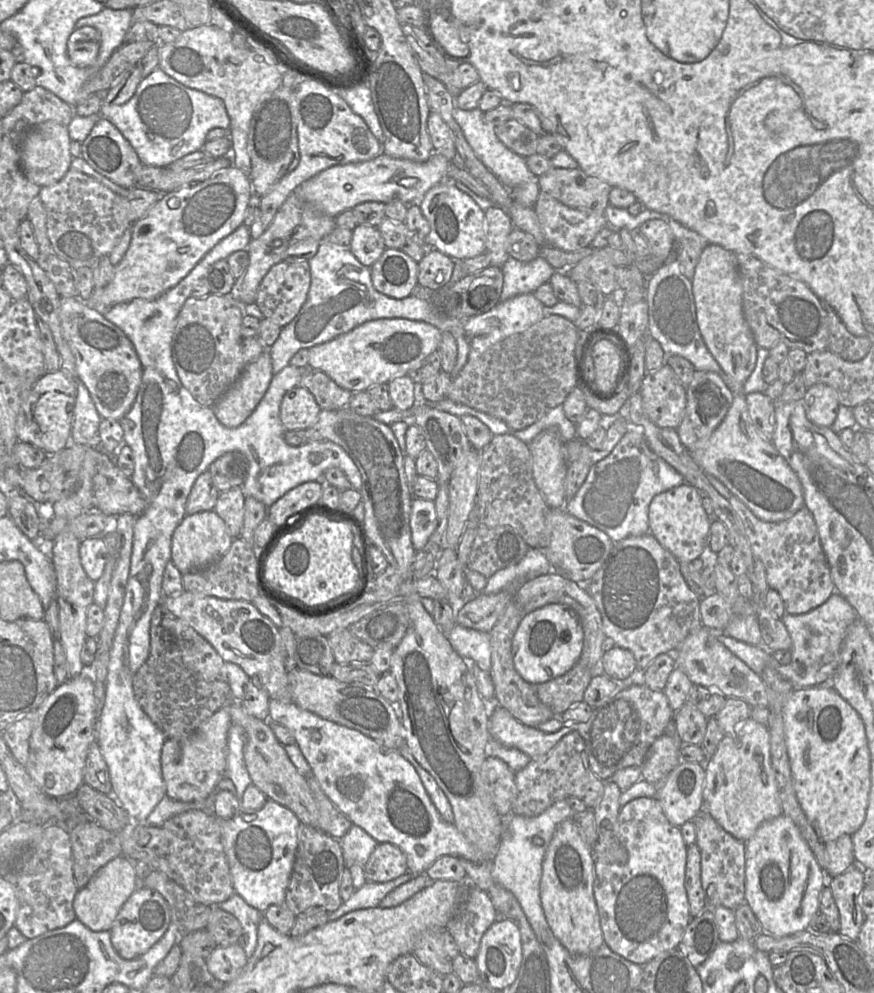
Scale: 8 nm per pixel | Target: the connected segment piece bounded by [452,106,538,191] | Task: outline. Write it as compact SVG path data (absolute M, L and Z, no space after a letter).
M455 106L452 110L452 116L460 126L466 141L477 158L509 191L520 184L531 180L538 180L538 177L529 170L525 158L507 148L497 138L495 127L485 121L484 112L481 109L477 107L472 110L463 110Z

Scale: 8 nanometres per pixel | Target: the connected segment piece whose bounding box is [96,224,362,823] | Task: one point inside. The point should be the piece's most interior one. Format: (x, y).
(174, 439)

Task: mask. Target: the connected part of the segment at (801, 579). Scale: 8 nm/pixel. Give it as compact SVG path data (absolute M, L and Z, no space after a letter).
M736 496L728 499L730 505L738 515L749 541L753 555L764 565L766 581L769 588L776 590L788 614L804 614L825 603L836 592L831 577L830 567L820 543L820 537L812 513L803 506L791 518L780 522L765 522L757 518L752 511Z

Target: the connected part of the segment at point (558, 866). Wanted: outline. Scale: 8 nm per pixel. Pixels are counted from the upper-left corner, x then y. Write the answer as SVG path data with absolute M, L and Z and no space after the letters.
M576 820L563 821L543 859L540 901L553 935L573 955L589 955L604 943L593 893L594 862L592 849L583 841Z

